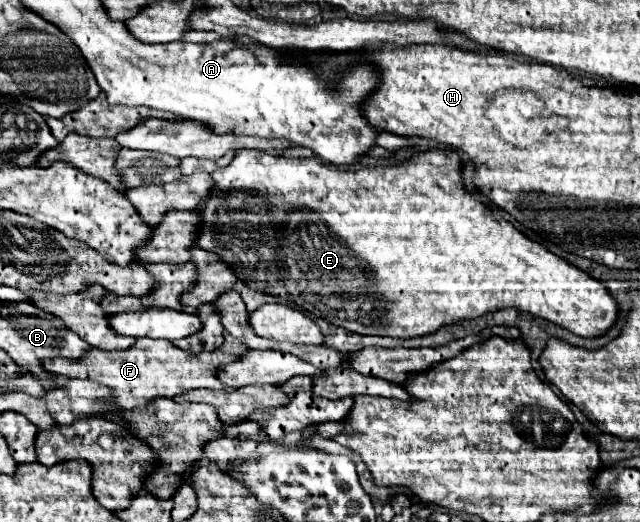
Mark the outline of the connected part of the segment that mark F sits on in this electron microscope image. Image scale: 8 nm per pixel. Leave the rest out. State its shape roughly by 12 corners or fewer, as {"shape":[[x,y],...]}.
{"shape":[[136,338],[118,352],[48,358],[46,372],[90,378],[112,402],[224,388],[232,354],[188,354],[168,340]]}

